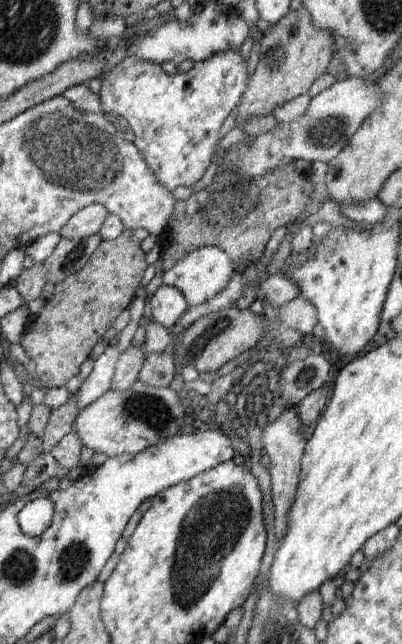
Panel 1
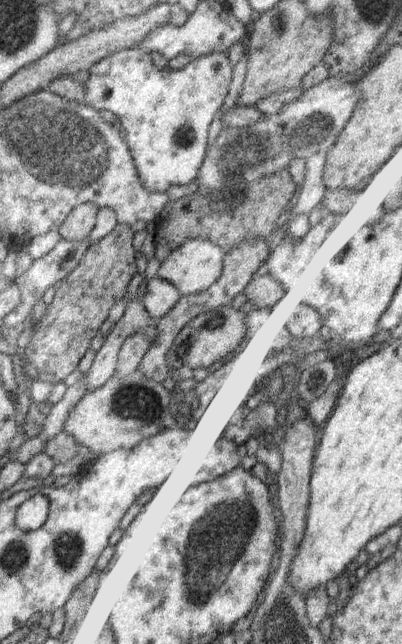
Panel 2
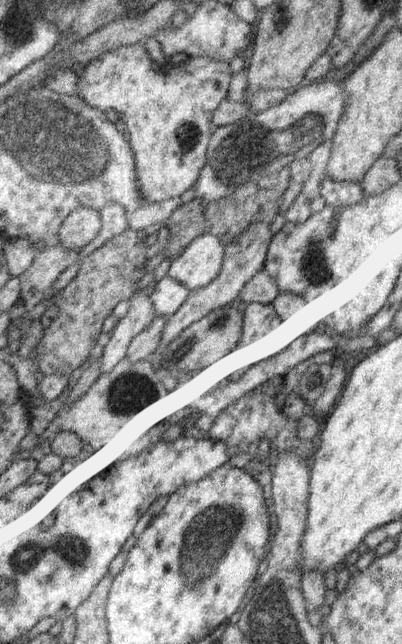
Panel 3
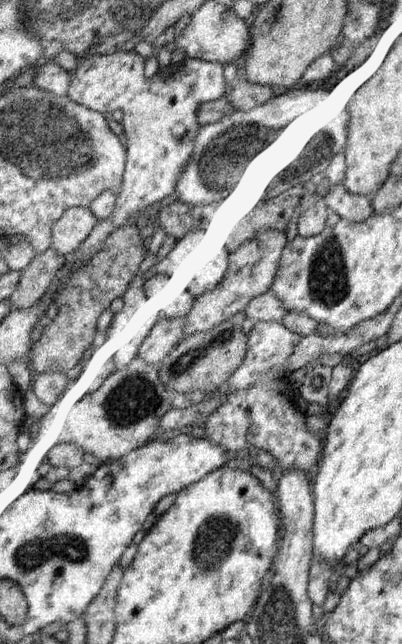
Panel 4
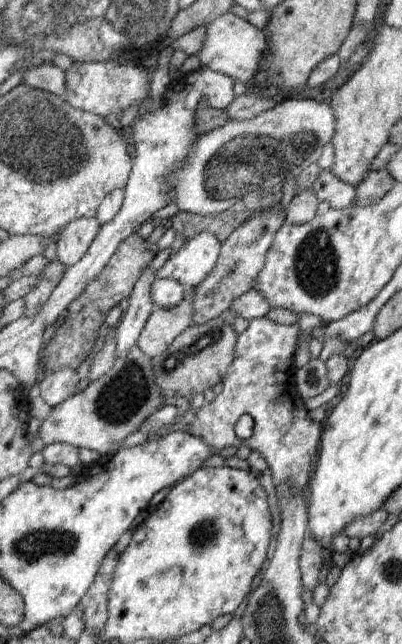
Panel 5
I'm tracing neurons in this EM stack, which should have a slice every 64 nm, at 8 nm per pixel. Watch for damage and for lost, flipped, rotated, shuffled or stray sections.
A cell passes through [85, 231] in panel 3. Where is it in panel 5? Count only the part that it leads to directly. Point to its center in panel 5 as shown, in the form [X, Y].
[74, 242]

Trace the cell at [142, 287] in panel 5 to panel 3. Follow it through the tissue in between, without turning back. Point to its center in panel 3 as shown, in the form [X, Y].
[142, 312]

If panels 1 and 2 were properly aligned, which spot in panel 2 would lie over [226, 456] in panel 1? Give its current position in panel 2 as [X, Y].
[236, 463]

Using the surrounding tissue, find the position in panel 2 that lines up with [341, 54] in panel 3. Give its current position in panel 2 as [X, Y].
[340, 60]

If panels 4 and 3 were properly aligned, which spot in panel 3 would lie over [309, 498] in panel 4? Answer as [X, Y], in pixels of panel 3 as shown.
[306, 494]

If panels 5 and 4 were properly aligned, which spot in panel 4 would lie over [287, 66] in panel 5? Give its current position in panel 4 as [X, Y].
[278, 59]

